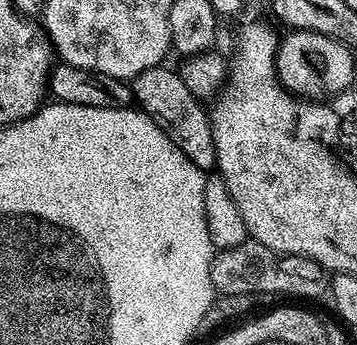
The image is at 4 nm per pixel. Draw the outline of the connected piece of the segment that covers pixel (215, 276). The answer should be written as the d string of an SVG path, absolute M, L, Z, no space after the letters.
M246 241L234 247L220 248L214 254L211 265L211 281L217 295L243 293L256 296L257 291L265 295L302 295L305 299L313 299L320 293L321 287L313 279L300 275L297 271L288 271L281 267L282 260L276 251L267 249L267 245Z

